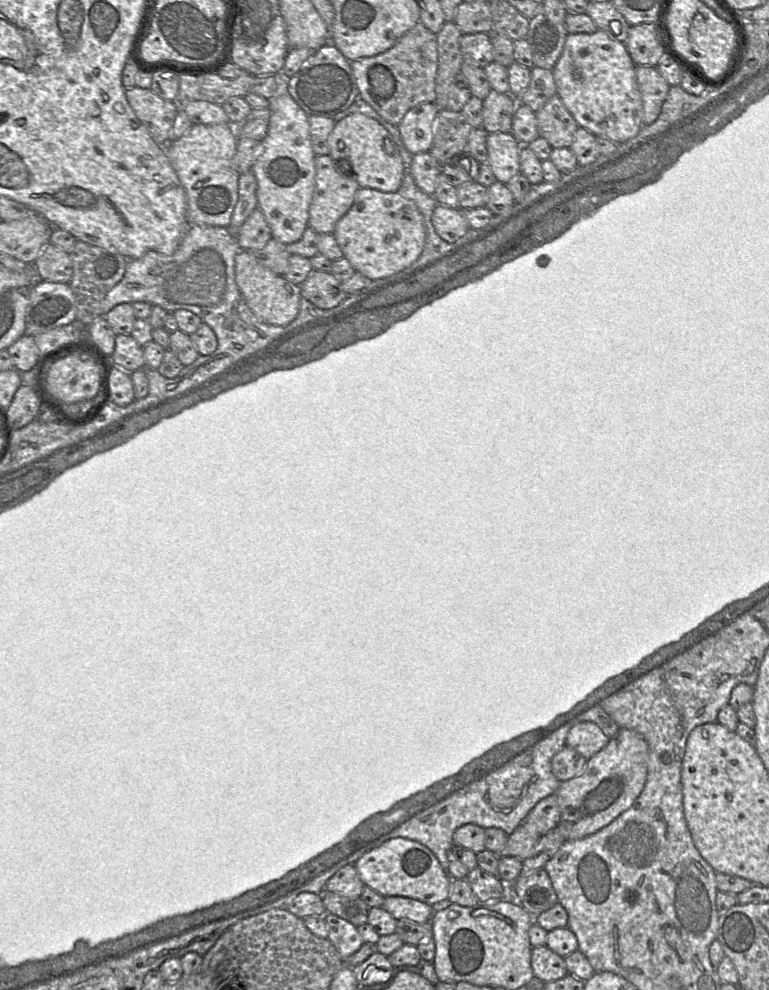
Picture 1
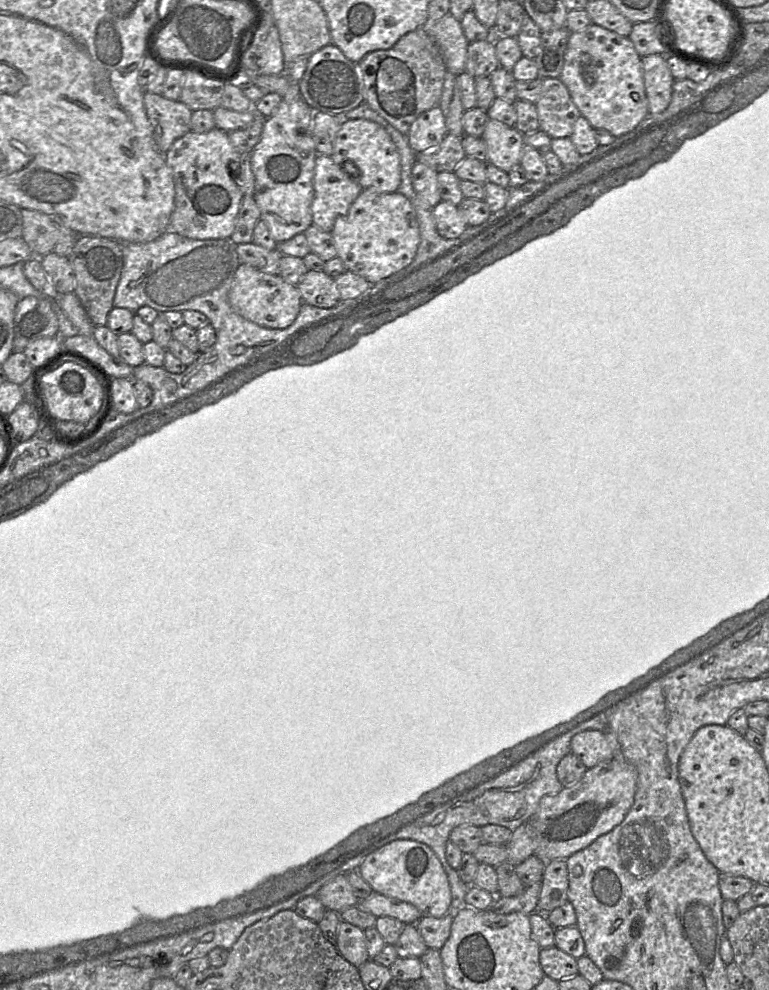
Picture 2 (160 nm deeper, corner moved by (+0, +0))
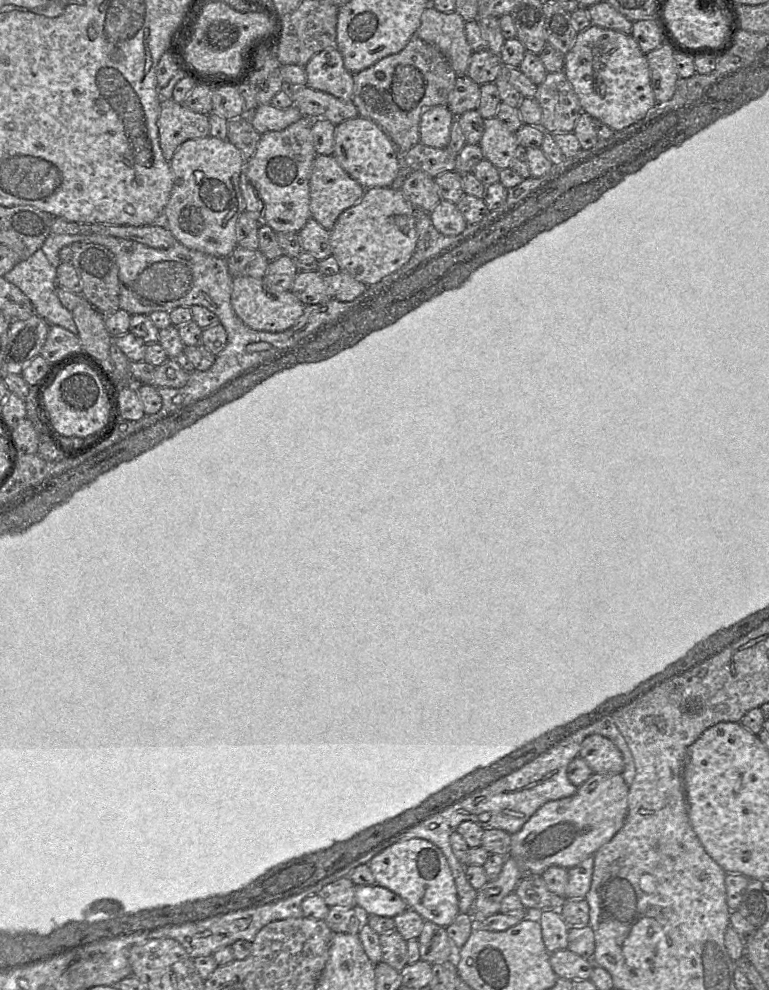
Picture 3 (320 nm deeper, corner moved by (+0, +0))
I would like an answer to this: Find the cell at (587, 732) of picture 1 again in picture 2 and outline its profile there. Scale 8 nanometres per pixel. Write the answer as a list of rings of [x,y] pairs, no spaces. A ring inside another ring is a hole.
[[[585,730],[571,739],[571,753],[588,768],[615,758],[606,737],[597,730]]]

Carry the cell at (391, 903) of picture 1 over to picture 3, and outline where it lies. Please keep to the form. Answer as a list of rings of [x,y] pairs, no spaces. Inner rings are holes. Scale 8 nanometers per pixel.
[[[377,885],[355,886],[356,906],[367,915],[394,918],[408,909],[403,899]]]

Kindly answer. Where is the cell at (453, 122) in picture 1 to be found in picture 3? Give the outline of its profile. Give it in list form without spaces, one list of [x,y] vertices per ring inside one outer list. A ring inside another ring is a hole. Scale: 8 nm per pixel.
[[[418,143],[402,155],[402,167],[427,173],[435,178],[444,172],[456,171],[456,157],[445,148],[433,148]]]

